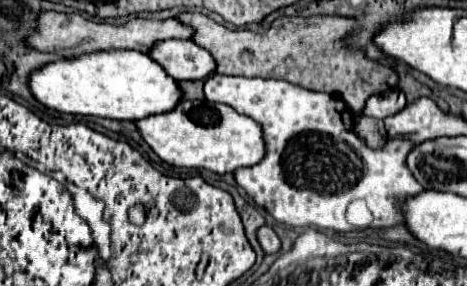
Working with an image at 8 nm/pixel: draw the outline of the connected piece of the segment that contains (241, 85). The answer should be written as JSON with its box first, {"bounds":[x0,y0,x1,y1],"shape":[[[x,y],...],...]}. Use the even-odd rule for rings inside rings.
{"bounds":[204,75,424,231],"shape":[[[214,75],[204,83],[206,99],[212,103],[226,103],[238,113],[252,117],[260,123],[266,139],[266,159],[254,167],[240,167],[234,173],[236,183],[264,207],[276,221],[282,221],[292,227],[320,227],[334,231],[354,231],[356,227],[346,221],[346,209],[352,201],[364,199],[370,213],[374,215],[370,227],[390,227],[400,225],[402,215],[396,209],[396,203],[420,193],[424,187],[412,177],[406,167],[406,155],[414,147],[410,141],[388,139],[386,147],[374,151],[368,149],[352,129],[352,111],[340,99],[334,99],[328,93],[310,91],[300,85],[278,81],[278,79],[248,79],[232,75]]]}

